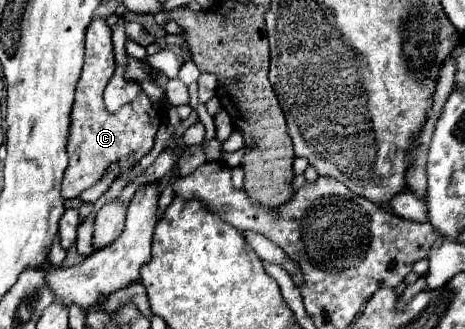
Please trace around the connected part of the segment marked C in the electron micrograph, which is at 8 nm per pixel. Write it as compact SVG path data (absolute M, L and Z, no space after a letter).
M96 17L92 19L86 31L86 61L76 87L76 101L72 109L72 129L68 137L70 159L62 181L64 199L74 199L84 189L94 185L112 161L122 161L126 169L130 169L142 155L146 155L152 149L156 135L156 119L158 125L162 125L162 109L154 109L144 93L140 93L134 101L130 101L122 109L118 109L114 115L110 115L104 109L102 91L108 79L112 77L112 71L114 71L114 55L112 55L110 29L106 27L104 19Z

